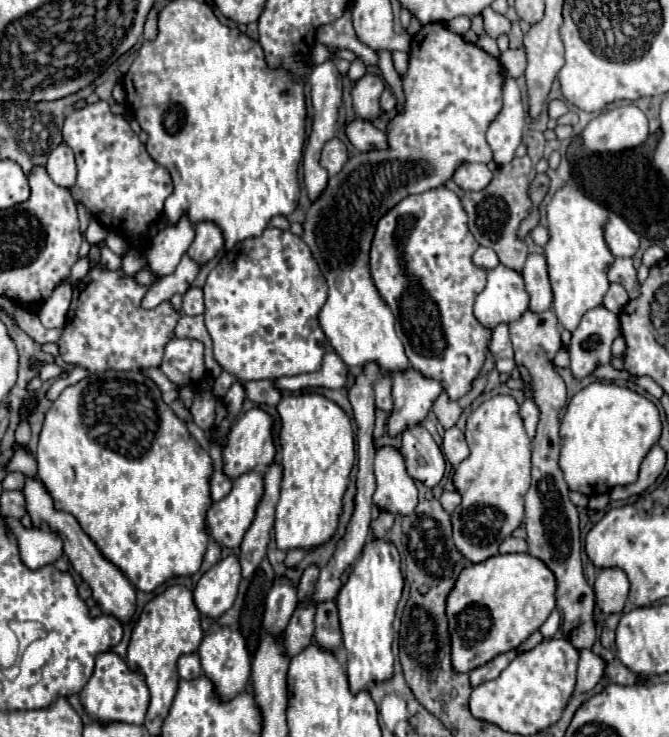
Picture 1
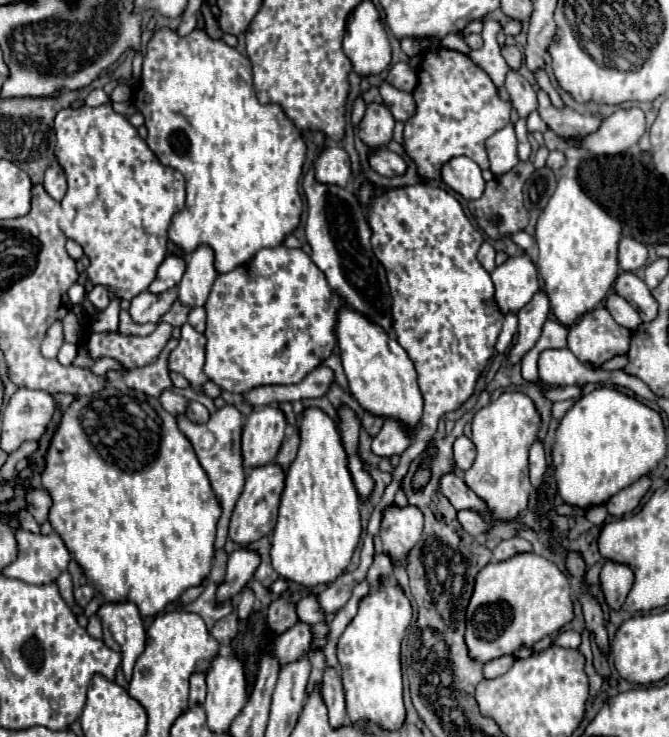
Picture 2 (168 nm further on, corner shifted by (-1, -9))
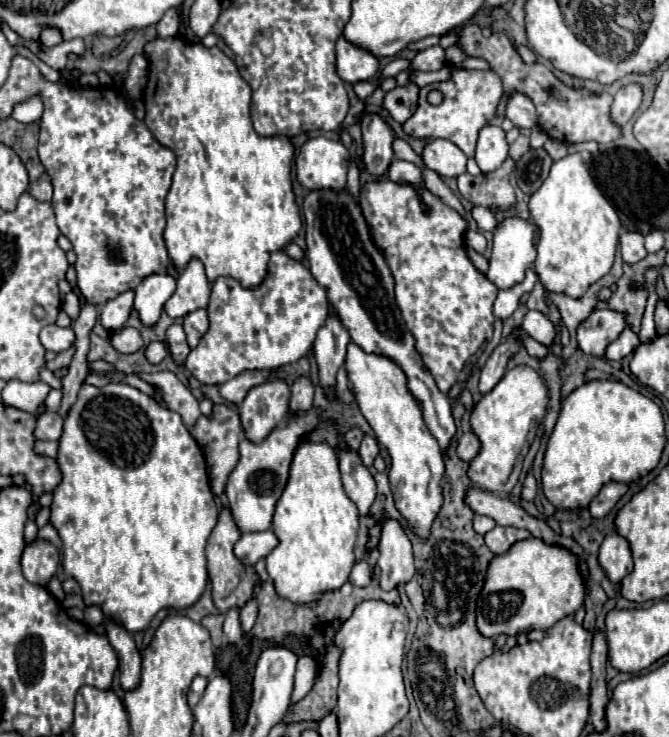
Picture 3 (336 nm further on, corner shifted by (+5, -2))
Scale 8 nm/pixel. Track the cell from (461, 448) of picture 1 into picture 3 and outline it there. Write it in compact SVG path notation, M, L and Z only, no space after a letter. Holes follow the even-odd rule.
M466 432L466 434L462 434L462 436L458 438L456 454L458 454L460 460L470 462L470 460L478 454L478 450L480 450L480 442L478 442L478 438L476 438L472 432Z

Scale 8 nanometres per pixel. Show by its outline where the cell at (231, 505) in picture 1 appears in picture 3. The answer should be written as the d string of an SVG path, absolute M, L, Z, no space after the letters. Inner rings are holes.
M312 408L304 414L298 414L296 418L290 416L284 426L278 426L276 430L272 430L272 434L260 444L252 444L248 440L240 442L240 462L230 474L226 484L228 506L240 532L260 532L270 528L274 506L288 482L288 468L290 468L296 444L300 442L302 436L306 436L310 430L314 430L320 424L318 414L320 410Z

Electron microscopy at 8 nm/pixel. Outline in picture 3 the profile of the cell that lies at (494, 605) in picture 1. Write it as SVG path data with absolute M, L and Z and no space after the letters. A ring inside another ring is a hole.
M526 538L516 542L508 552L494 556L486 570L486 580L476 602L476 626L484 638L496 638L500 634L518 636L530 630L548 630L558 620L574 614L586 598L584 580L576 570L576 556L560 546L544 546L538 538Z

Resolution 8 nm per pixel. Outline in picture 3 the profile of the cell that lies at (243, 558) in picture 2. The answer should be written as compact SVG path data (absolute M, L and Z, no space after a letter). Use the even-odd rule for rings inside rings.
M272 530L266 532L250 532L250 534L242 534L240 540L234 546L234 554L240 558L240 562L244 566L252 566L256 564L260 558L268 556L274 546L276 546L276 536L272 534Z

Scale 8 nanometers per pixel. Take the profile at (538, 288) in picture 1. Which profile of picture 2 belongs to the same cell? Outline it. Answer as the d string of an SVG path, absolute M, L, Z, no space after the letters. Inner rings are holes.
M538 291L532 297L532 301L518 311L518 319L520 319L518 337L516 343L510 347L508 365L518 365L522 357L536 345L542 325L548 319L548 311L550 311L550 301L544 291Z

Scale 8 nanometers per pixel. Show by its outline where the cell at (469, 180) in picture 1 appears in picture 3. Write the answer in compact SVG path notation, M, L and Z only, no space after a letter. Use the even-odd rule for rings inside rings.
M432 140L426 144L422 160L426 168L434 170L442 178L458 178L466 172L466 154L448 140Z

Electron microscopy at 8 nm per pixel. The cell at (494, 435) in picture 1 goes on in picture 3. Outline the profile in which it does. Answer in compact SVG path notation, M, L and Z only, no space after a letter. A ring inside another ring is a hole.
M516 366L508 370L502 380L482 396L472 408L470 426L480 440L480 452L468 466L468 478L480 488L506 496L518 484L524 456L538 432L542 418L546 416L548 388L544 380L528 366Z

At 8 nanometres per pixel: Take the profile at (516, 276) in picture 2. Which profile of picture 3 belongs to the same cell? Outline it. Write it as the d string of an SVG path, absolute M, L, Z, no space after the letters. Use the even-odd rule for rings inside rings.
M506 218L504 222L500 222L500 226L494 230L490 270L486 272L486 278L490 282L494 282L500 290L508 290L508 288L520 284L524 280L526 270L536 260L536 240L538 240L538 230L534 224L524 222L520 218Z

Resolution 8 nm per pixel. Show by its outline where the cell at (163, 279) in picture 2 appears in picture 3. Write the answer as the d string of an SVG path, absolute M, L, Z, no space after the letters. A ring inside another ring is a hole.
M150 274L140 282L136 288L134 298L134 310L138 310L140 320L148 326L152 326L164 308L164 302L172 296L176 288L176 280L170 274Z

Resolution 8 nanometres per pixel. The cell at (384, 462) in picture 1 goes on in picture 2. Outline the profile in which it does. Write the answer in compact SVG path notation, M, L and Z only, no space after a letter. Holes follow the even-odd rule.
M394 507L384 511L380 539L384 553L394 565L406 565L406 553L414 549L422 535L422 513L416 507Z

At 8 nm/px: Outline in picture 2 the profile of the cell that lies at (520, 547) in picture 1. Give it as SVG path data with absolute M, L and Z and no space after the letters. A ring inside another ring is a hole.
M510 537L510 539L504 539L500 541L496 547L494 547L494 559L496 561L504 561L508 557L514 557L518 553L526 553L526 551L532 551L532 545L522 539L522 537Z

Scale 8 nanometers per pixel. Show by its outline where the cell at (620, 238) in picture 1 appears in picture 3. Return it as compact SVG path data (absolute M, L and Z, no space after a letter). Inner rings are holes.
M624 232L620 236L620 252L622 252L622 260L628 264L640 262L648 254L644 248L644 236L636 232Z

